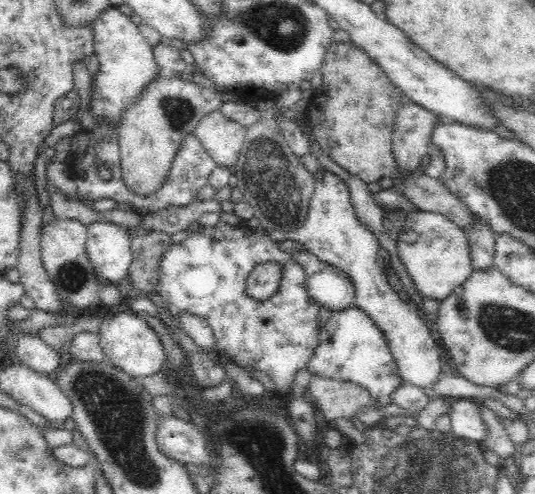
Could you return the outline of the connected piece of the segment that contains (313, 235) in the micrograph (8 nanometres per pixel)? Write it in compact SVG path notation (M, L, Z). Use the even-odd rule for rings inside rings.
M321 168L314 176L314 192L309 201L309 209L307 209L307 219L301 222L301 225L293 231L281 231L279 229L269 229L263 231L267 238L276 241L277 243L287 239L295 240L301 243L305 249L308 249L311 254L317 259L335 266L353 282L356 291L356 307L361 309L373 323L378 325L378 328L383 332L389 346L389 351L394 357L395 364L402 379L403 386L417 387L425 389L432 395L432 387L437 383L439 374L442 372L442 357L439 346L435 343L434 337L427 326L423 323L416 311L410 305L405 304L397 292L391 288L387 278L381 267L377 264L377 257L381 253L380 245L377 243L377 238L363 226L359 219L355 217L353 206L349 195L349 188L345 181L341 181L337 175L329 173Z

